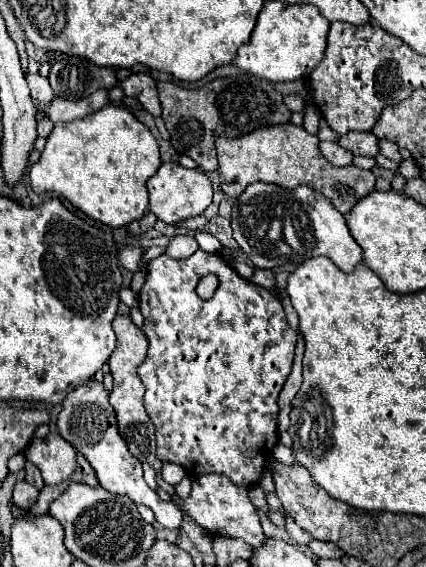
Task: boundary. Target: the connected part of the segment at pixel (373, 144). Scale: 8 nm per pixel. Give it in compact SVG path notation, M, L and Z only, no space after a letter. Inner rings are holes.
M351 130L339 136L337 144L355 156L375 156L379 152L377 136L373 136L373 132L353 132Z

